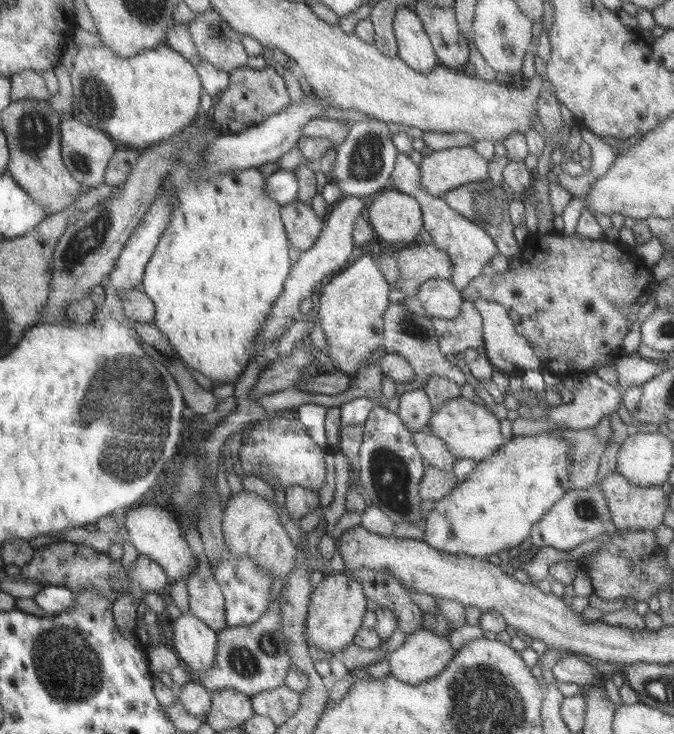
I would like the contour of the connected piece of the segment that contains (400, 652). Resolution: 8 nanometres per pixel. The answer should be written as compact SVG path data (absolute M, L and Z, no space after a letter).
M425 629L416 630L407 635L405 642L387 656L389 675L398 678L403 684L418 685L427 682L443 673L457 652L459 651L451 646L449 636L440 636Z

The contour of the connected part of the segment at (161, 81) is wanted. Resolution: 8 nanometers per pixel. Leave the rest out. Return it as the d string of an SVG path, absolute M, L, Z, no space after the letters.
M166 43L128 58L117 56L108 45L80 45L70 72L81 118L89 126L106 133L116 144L132 146L141 151L144 150L144 146L174 136L198 118L200 92L203 92L198 70L186 57Z

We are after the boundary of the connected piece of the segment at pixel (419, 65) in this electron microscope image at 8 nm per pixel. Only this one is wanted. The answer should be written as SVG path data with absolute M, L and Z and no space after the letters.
M408 5L394 12L392 26L398 43L397 58L420 73L430 73L440 65L421 18Z

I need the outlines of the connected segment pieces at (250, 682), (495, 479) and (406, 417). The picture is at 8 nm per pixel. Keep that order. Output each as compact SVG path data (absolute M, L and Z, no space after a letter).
M273 601L269 610L255 624L220 631L215 666L210 667L207 673L192 673L189 670L189 676L190 681L212 692L232 689L251 698L260 692L285 685L292 662L292 656L288 653L288 640L282 632L280 604Z
M549 431L513 436L491 458L479 461L467 479L457 482L450 493L435 501L432 510L423 518L425 544L439 552L480 560L519 546L531 536L531 528L567 494L571 462L570 443L564 437L556 437Z
M424 387L410 391L404 390L401 394L398 416L411 431L418 432L427 426L432 412L431 397L424 391Z

